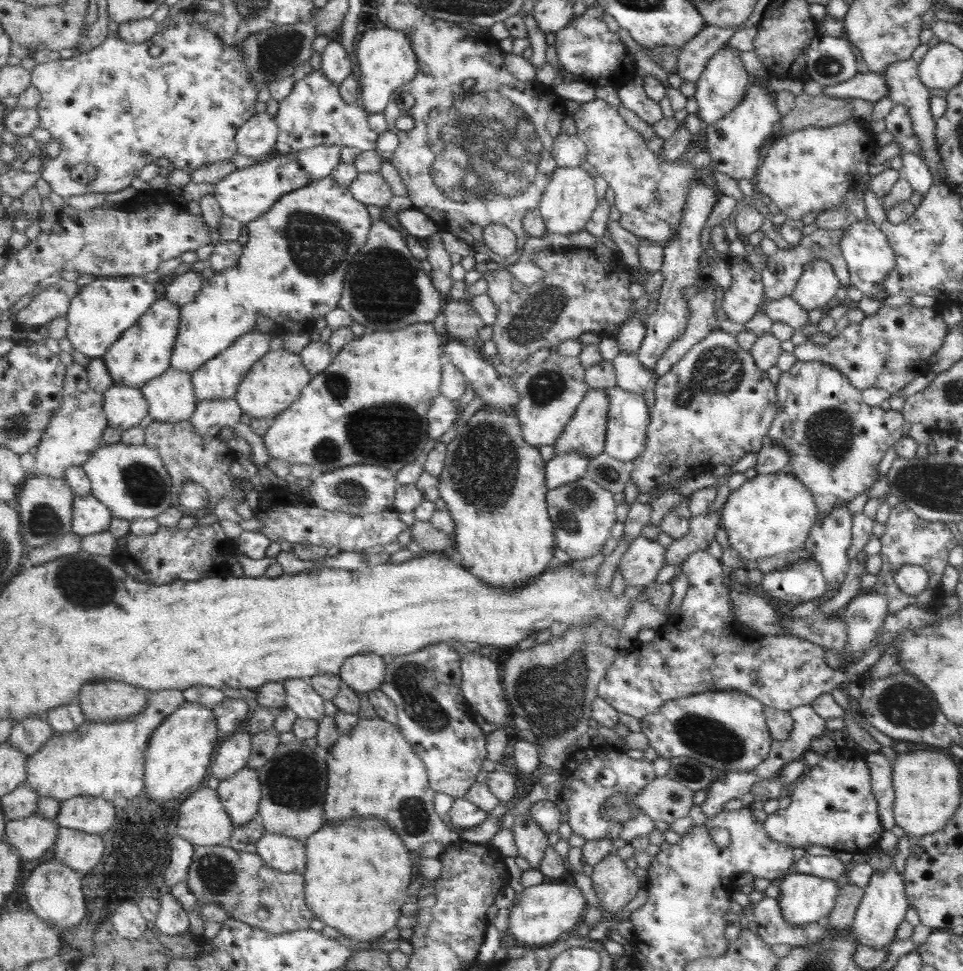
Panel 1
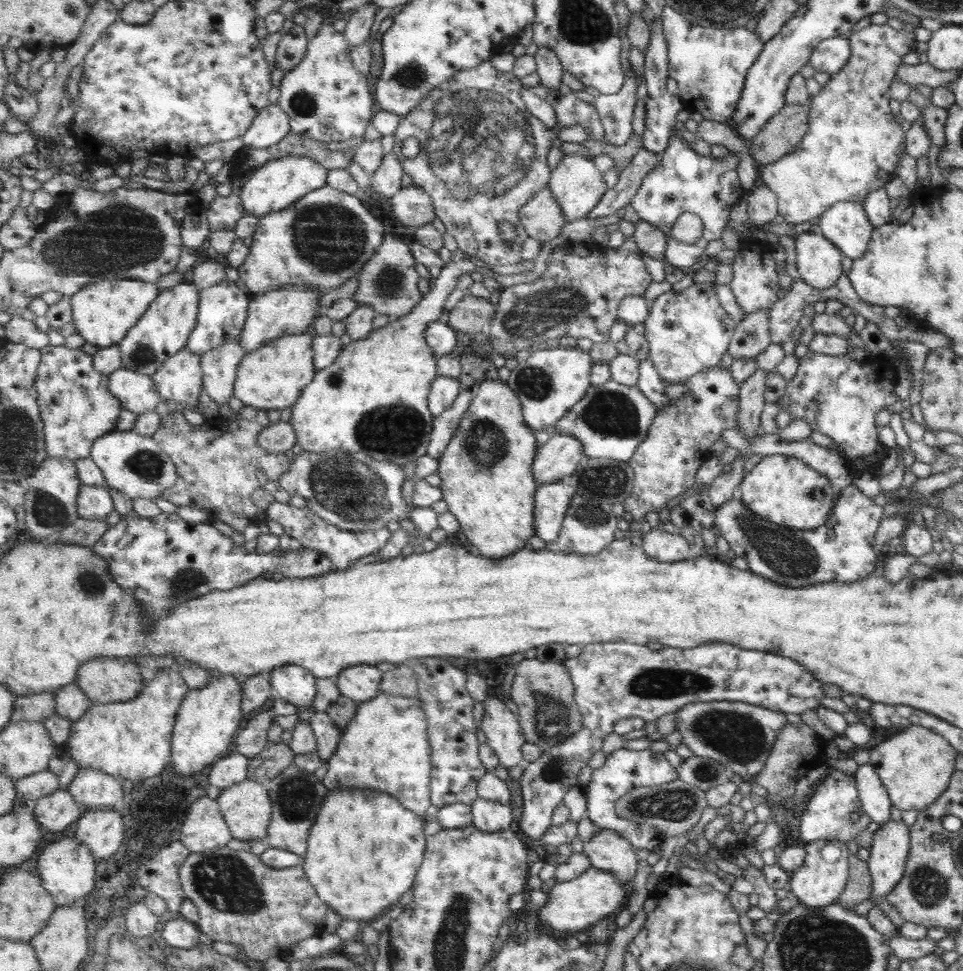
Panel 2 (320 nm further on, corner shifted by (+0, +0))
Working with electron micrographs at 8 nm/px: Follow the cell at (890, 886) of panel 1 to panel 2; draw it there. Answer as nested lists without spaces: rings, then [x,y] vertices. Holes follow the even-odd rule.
[[[887,819],[885,823],[880,824],[872,832],[872,839],[866,845],[869,855],[865,864],[871,877],[872,889],[870,894],[875,896],[875,898],[885,899],[902,877],[907,859],[908,842],[908,826],[901,819],[899,821]]]

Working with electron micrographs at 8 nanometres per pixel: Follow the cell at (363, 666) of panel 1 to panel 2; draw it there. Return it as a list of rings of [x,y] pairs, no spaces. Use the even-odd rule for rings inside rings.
[[[363,663],[346,668],[339,676],[336,676],[336,683],[343,696],[362,704],[381,693],[380,684],[383,679],[384,672],[376,665]]]

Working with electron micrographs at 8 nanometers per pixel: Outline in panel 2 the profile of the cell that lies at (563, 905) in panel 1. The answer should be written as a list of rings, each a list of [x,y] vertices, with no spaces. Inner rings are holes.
[[[589,868],[584,874],[569,880],[559,882],[545,887],[547,903],[536,910],[539,917],[539,925],[548,924],[548,931],[555,931],[557,934],[573,934],[591,924],[599,923],[609,914],[617,912],[623,906],[623,898],[627,896],[625,886],[612,873],[597,868]]]

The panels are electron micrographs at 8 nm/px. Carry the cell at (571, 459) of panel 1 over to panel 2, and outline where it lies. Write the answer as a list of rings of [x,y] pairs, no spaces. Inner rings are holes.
[[[564,481],[543,484],[536,492],[536,536],[551,546],[558,541],[576,488]]]

